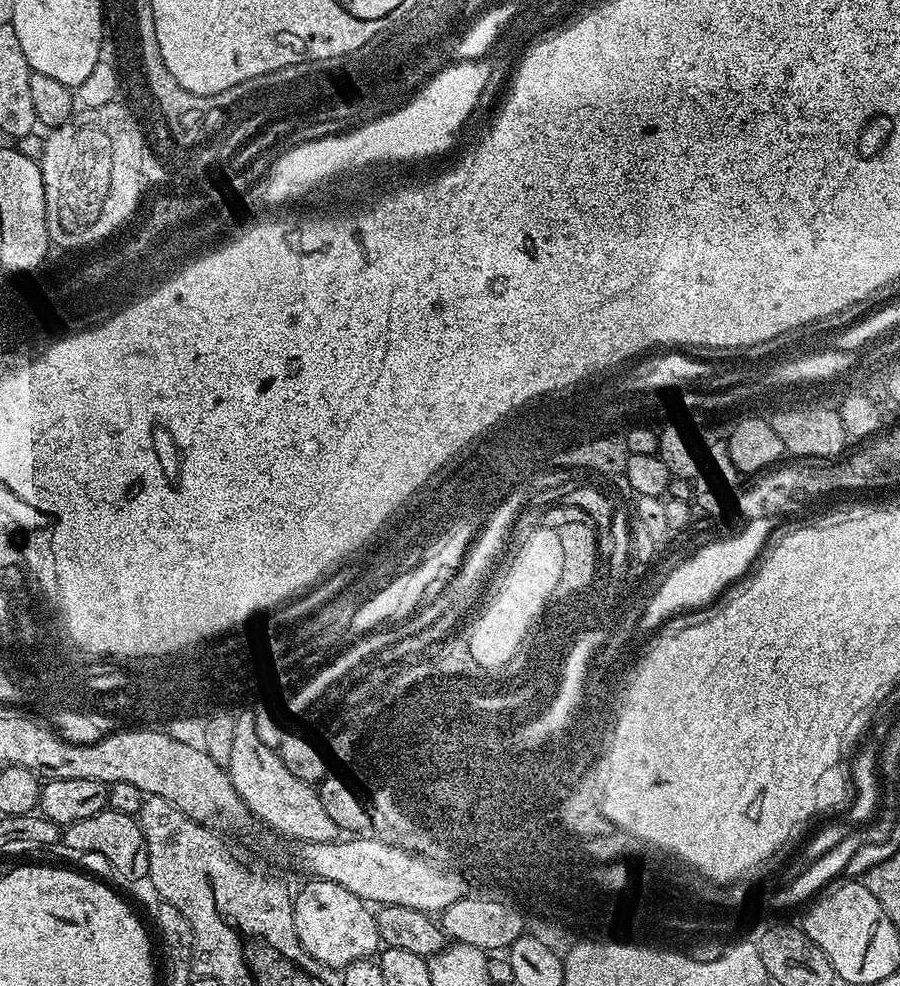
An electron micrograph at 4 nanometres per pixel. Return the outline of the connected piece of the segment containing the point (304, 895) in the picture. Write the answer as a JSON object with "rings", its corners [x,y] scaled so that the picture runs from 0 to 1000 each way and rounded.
{"rings":[[[347,890],[338,896],[342,897],[334,899],[333,906],[328,906],[324,914],[327,939],[336,959],[353,976],[358,976],[363,982],[381,984],[384,980],[389,980],[389,976],[417,971],[423,965],[424,956],[418,931],[414,922],[406,914],[399,913],[393,907],[389,907],[389,903],[384,903],[384,899],[376,899],[366,892]]]}

